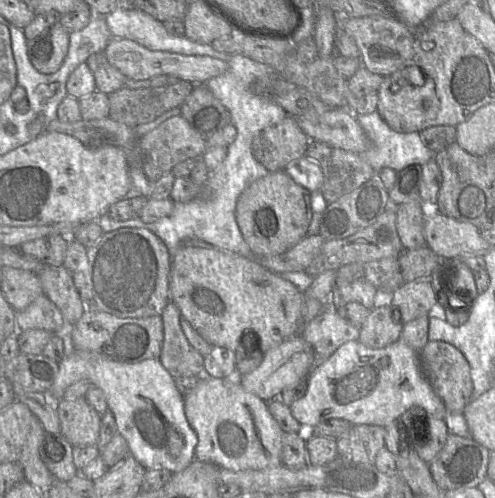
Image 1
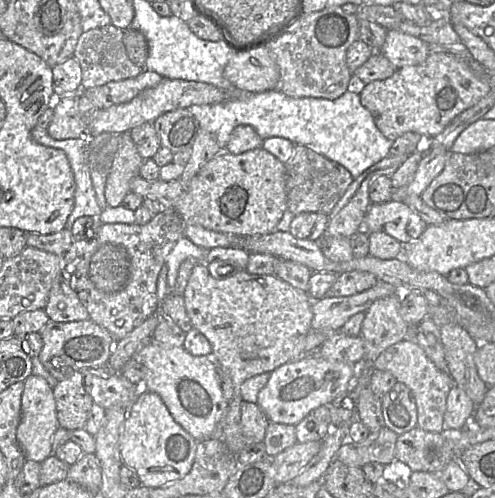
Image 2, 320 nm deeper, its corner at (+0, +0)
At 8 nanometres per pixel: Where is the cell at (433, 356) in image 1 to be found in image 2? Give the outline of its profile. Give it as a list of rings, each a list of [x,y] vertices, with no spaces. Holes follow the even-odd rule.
[[[405,338],[384,351],[373,362],[374,369],[390,372],[412,392],[417,406],[417,427],[429,432],[442,432],[446,400],[454,381],[449,373],[439,370],[414,341]]]

